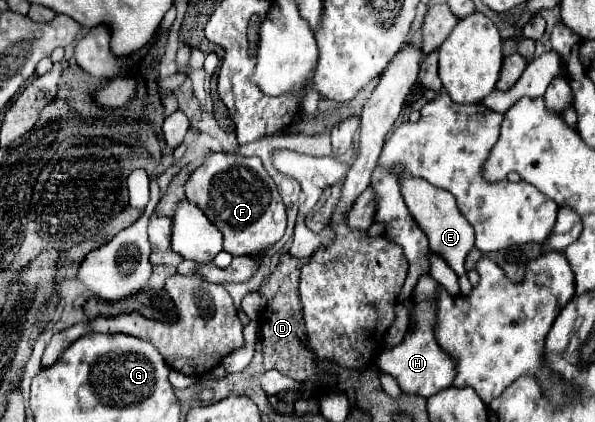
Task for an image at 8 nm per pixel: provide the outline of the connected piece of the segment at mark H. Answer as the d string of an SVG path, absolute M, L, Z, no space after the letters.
M419 276L415 290L413 290L413 324L405 332L405 338L401 344L397 344L391 350L381 352L379 356L379 370L389 372L399 388L407 394L419 394L419 396L433 396L439 390L445 390L453 386L455 374L457 374L457 362L453 356L443 352L439 342L435 340L435 328L437 328L437 310L433 306L433 300L437 300L439 284L429 276Z

